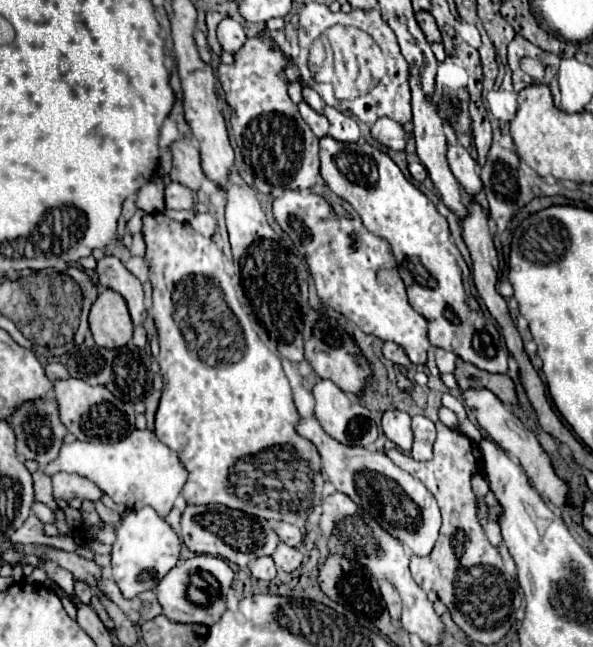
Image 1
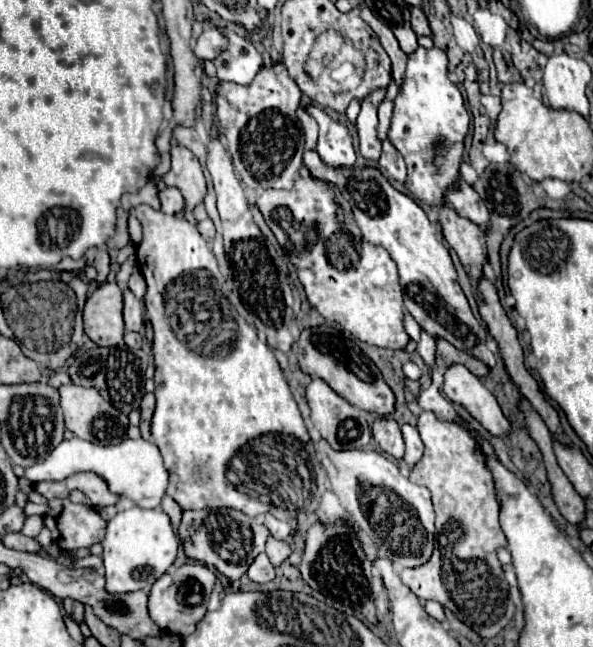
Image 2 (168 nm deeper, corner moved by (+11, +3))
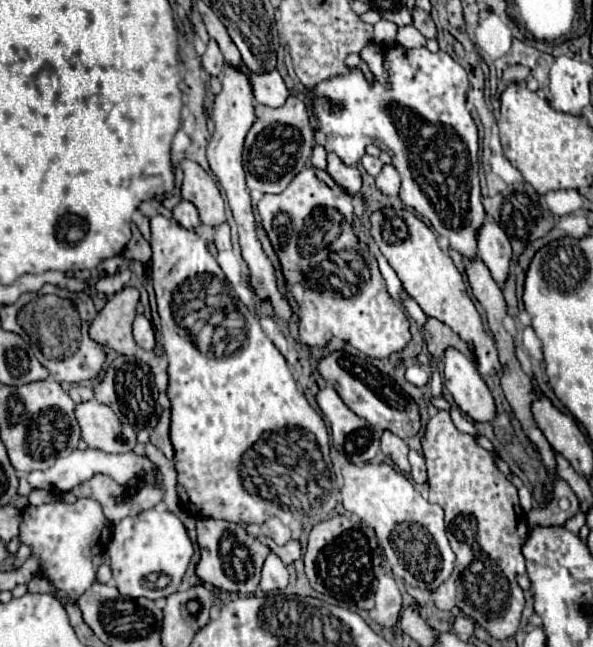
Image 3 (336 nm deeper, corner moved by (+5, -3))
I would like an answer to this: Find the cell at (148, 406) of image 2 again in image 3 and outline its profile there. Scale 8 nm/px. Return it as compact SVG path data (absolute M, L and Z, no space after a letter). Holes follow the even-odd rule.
M170 409L163 410L157 425L155 425L155 429L153 429L153 433L151 433L151 443L159 451L163 451L163 455L169 457L169 459L173 457L173 449L171 449L171 441L169 438L170 417Z

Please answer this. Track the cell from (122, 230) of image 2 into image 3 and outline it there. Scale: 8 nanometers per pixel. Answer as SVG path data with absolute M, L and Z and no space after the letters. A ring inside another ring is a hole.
M135 223L131 225L131 231L133 231L133 237L131 237L131 241L127 243L123 255L125 255L127 259L139 261L139 263L147 265L147 261L151 259L151 247L149 247L149 243L143 239L143 235L139 233L139 229L137 229Z

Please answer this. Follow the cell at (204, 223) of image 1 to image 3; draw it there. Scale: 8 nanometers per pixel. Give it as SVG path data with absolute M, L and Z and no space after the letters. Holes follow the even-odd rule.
M227 223L215 227L215 239L213 239L213 243L215 243L215 247L219 250L232 248L230 227Z

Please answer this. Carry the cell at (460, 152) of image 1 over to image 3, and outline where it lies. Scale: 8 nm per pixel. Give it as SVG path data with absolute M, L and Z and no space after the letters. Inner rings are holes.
M489 217L477 229L477 255L489 267L497 283L503 283L507 279L511 261L511 243L503 229Z

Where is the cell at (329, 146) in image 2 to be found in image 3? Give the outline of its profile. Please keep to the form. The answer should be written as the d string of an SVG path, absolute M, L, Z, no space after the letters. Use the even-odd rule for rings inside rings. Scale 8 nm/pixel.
M327 153L327 173L333 177L333 181L347 189L347 193L355 195L361 189L361 171L359 167L345 165L335 153Z

